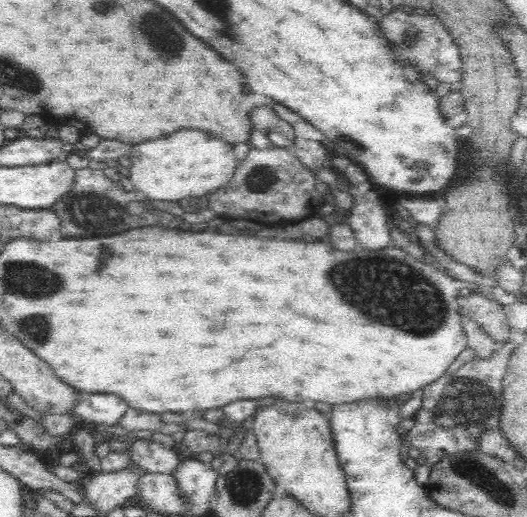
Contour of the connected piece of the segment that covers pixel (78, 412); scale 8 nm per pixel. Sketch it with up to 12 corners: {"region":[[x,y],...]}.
{"region":[[117,395],[83,396],[70,411],[78,421],[116,425],[129,405]]}

